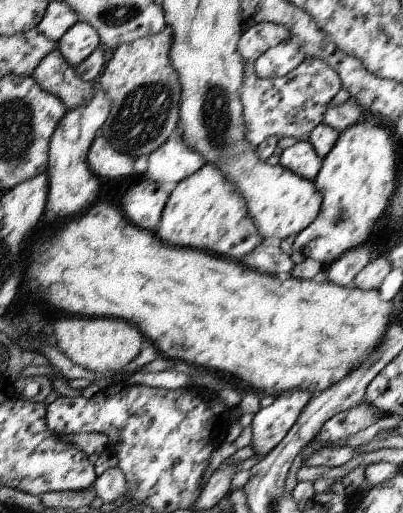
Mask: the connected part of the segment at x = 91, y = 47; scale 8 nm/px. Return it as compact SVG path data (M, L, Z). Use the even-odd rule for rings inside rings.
M76 22L57 41L57 49L64 59L76 69L99 45L101 39L95 27L86 22Z

